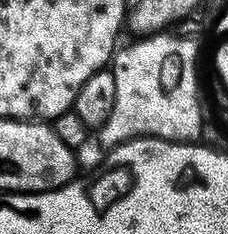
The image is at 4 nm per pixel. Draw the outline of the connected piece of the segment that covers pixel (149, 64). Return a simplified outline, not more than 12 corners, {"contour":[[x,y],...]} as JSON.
{"contour":[[167,34],[121,46],[110,70],[114,113],[99,128],[111,149],[129,139],[177,141],[197,131],[196,105],[150,91]]}

